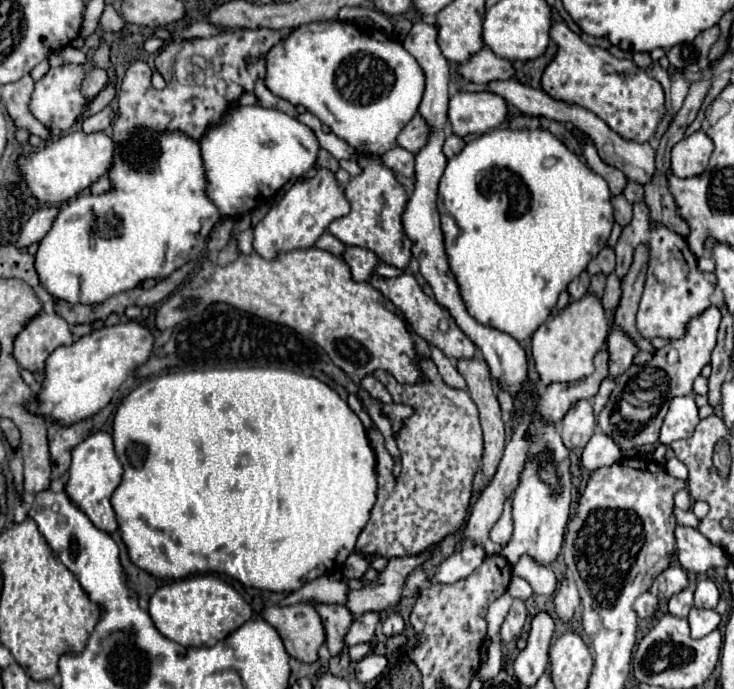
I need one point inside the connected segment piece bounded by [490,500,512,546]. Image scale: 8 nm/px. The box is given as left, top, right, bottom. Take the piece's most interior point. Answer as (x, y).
(502, 530)

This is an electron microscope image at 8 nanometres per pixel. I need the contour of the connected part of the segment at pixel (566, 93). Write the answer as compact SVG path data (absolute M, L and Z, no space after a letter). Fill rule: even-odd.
M554 22L550 34L558 44L558 54L542 74L542 90L554 100L594 112L626 140L648 142L666 114L666 98L658 80L650 78L634 62L626 68L626 64L614 58L608 50L584 44L564 22Z

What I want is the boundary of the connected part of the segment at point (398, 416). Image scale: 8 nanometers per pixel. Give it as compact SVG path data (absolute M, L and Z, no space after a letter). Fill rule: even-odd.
M390 404L390 406L384 406L382 408L382 414L386 414L386 416L392 418L394 432L396 432L396 426L400 424L400 420L412 416L412 412L414 412L414 408L412 406L406 406L406 404Z

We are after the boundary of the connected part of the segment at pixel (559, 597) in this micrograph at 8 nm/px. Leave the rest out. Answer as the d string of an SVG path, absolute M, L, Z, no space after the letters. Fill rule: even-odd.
M568 576L562 578L560 586L556 590L556 596L554 596L554 606L556 606L558 618L562 622L568 622L574 616L574 610L576 610L578 604L580 604L580 594L576 590L574 580L568 578Z

